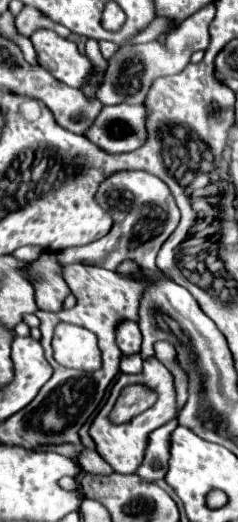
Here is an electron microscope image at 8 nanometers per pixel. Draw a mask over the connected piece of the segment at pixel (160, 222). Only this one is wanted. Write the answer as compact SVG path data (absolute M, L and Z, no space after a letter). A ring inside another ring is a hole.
M142 170L120 171L100 184L96 200L114 218L114 226L110 234L94 242L94 246L67 248L57 252L60 266L80 262L90 266L100 266L106 270L116 270L116 266L122 260L134 260L142 268L156 270L156 254L162 242L168 240L168 236L176 230L180 222L180 212L172 198L170 188L166 188L166 184L154 174ZM146 206L148 206L148 214L144 216Z

